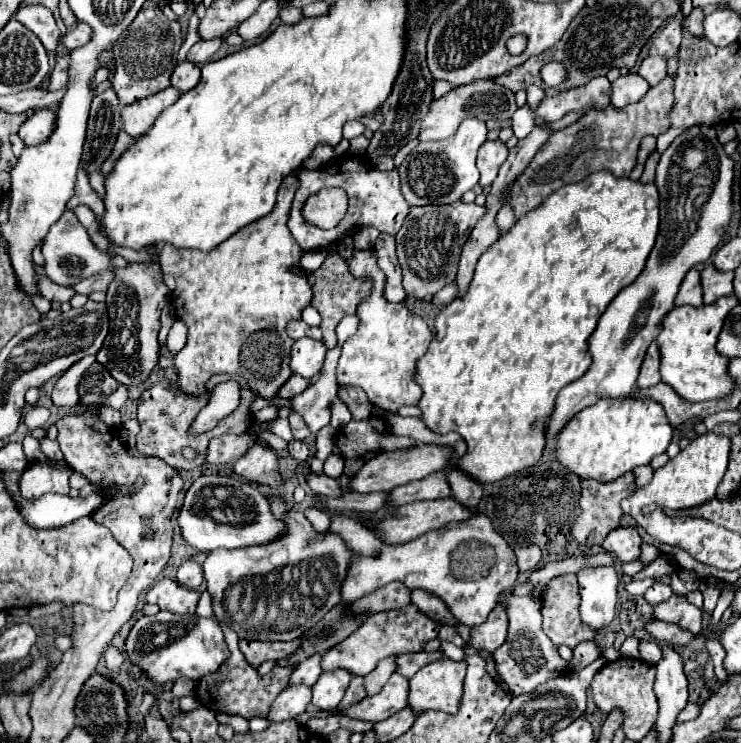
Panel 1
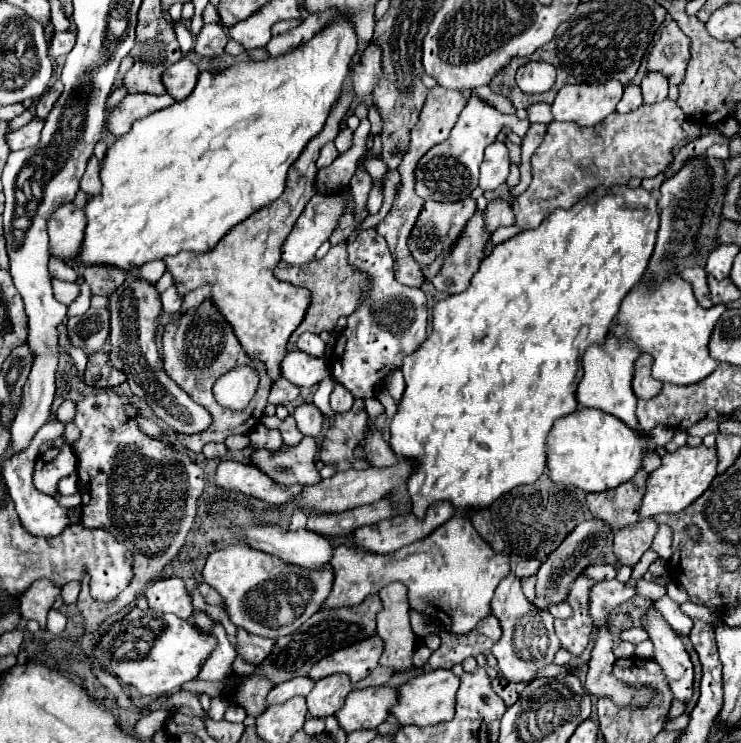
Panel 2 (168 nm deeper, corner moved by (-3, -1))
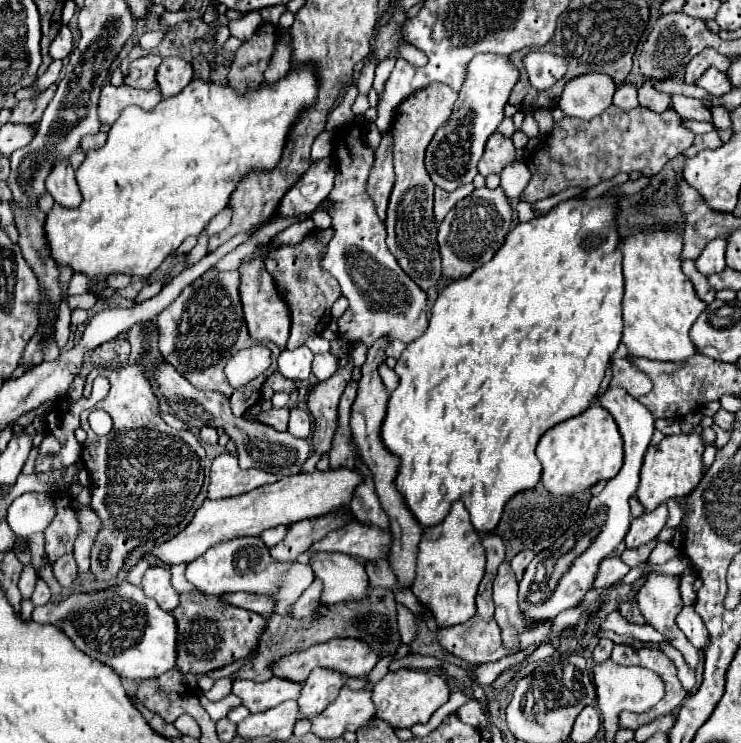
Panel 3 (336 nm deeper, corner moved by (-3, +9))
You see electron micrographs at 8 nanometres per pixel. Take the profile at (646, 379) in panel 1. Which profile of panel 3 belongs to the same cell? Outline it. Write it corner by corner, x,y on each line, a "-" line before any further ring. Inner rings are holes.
618,358
612,362
612,386
622,386
628,394
632,394
634,398
644,396
652,390
650,378
644,376
632,362
630,358

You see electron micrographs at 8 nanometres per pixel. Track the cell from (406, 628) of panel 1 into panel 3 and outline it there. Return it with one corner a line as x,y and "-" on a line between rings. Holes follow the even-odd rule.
336,638
326,644
316,644
316,646
310,646
308,650
290,654
290,656
274,662
272,670
274,670
274,676
288,678
294,682
304,682
308,678
308,674
318,666
330,668
330,670
340,670
342,674
352,676
352,678
366,678
370,674
370,670
376,666
376,662
378,662
378,654
374,650
370,650
370,646
366,646
366,642
356,640
356,638

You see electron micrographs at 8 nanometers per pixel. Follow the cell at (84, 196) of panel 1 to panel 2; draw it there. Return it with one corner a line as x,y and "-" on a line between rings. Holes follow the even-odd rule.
92,156
92,158
88,160
88,168
86,168
86,172
84,172
82,180
80,180
80,188
82,188
86,194
90,194
90,196
92,196
94,192
98,192
98,188
100,188
98,170
100,170
100,162
98,162
96,156

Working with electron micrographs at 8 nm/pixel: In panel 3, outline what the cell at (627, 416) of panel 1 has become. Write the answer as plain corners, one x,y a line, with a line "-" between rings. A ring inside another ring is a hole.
590,406
584,410
584,414
552,426
540,438
536,456
542,464
542,484
550,494
560,496
580,492
600,480
610,480
618,474
624,462
622,434
618,434
618,424
606,408

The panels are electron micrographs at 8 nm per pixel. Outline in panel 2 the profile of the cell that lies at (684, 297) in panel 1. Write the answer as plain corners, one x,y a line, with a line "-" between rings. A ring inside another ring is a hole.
700,266
684,268
684,270
682,270
682,278
692,284
694,296
696,296
698,304
700,304
702,308
710,308
710,306
712,306
712,300
710,300
710,294
708,294
708,282
706,282
706,272
704,272
704,268
700,268

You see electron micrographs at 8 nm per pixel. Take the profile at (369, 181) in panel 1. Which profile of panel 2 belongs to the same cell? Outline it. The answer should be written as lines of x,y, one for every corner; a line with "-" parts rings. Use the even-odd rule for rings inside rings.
344,192
334,196
314,196
306,204
282,246
284,262
304,264
314,260
316,250
330,238
334,224
338,224
338,216
342,216
342,200
346,200

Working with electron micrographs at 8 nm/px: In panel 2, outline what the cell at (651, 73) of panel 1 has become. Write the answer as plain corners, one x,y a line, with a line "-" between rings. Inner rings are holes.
650,72
644,76
642,84
642,98
644,98
644,104
656,104
656,102
662,102
666,100
668,96
668,84
666,84
666,78
664,76
658,76
658,72

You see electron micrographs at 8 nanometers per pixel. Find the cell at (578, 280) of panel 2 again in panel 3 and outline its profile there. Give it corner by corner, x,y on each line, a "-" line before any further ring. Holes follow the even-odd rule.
584,196
570,198
566,202
560,202
554,206
548,214
532,218
530,222
516,224
510,234
506,236
506,242
498,248
498,254
486,266
480,266
474,270
474,274
450,282
440,296
436,298
432,306
432,316
428,322
426,332
410,342
402,356
396,362
394,372
400,376
398,388
390,394
388,400
388,414
382,424
382,442
384,446
400,456
400,470
396,478
396,486
400,494
404,496
406,506
412,510
412,514
418,518
422,526
436,526
444,520
444,516
450,510
450,504
454,500
462,500
466,510
470,512
472,526
478,532
492,532
502,516
502,508
510,496
514,496
520,490
534,488
540,480
542,466
536,458
534,450
540,440
540,436
552,428
554,424
568,420
570,416
582,414
594,396
598,394
600,382
604,378
606,366
610,356
620,344
622,336
622,296
624,296
624,284
622,284
622,252
620,252
620,234
618,234
618,196
602,196
598,204
590,204

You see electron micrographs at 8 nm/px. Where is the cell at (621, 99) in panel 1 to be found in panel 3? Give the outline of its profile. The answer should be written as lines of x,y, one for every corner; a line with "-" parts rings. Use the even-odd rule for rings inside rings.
622,84
614,94
614,104
622,110
632,110
638,106
638,88
636,84

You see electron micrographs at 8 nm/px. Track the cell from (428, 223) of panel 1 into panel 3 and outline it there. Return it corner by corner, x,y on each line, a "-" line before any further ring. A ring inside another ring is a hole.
466,184
466,186
460,186
456,192
448,194
444,192
442,188
436,188
434,190
434,218
436,218
436,224
442,222
442,218
446,216
448,210
452,210
456,206
456,202
460,202
462,198
466,198
470,192
474,192
474,184

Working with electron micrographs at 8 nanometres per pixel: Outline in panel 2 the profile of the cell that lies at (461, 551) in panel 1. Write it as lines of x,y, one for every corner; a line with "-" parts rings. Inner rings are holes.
456,514
430,536
402,548
402,552
394,556
362,556
362,552
354,552
354,548
334,548
334,584
322,608
358,605
370,592
378,592
390,584
390,580
402,580
414,610
438,620
448,632
466,634
490,614
494,590
508,572
508,556
494,552
482,542
468,516

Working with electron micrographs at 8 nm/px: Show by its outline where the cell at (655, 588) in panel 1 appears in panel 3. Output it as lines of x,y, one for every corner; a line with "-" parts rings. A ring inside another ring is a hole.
684,606
680,610
680,614
676,616
676,624
678,628
686,634
686,638
700,650
706,646
708,642
708,634
706,634
706,626
702,622
702,618
694,612
692,606

